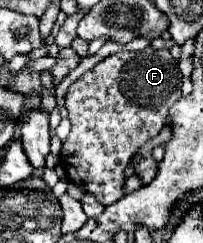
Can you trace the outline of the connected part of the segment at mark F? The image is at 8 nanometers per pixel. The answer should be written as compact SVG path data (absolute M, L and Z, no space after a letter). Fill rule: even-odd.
M145 48L141 52L111 54L97 62L97 66L85 72L77 82L73 82L65 94L65 108L69 112L67 118L71 120L71 132L61 150L61 160L71 182L91 192L105 206L123 198L123 172L133 154L145 142L155 138L165 126L169 106L181 98L181 78L181 70L169 50Z

